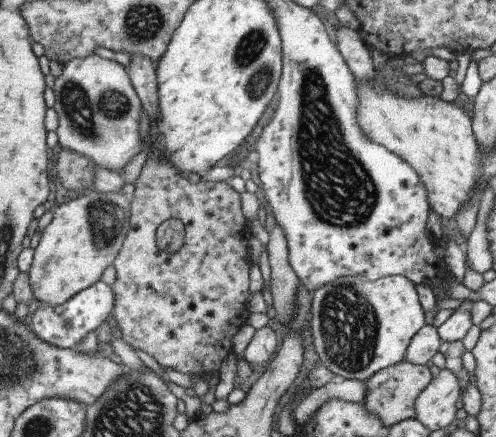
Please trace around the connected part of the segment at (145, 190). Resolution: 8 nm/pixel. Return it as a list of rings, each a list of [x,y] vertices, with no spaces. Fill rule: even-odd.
[[[151,152],[141,167],[139,178],[133,184],[135,190],[129,196],[129,212],[128,212],[128,232],[121,244],[121,248],[117,252],[113,260],[113,268],[115,268],[115,282],[111,284],[113,292],[113,309],[110,321],[117,330],[121,332],[122,340],[132,349],[144,352],[157,362],[163,368],[169,368],[179,373],[190,376],[205,376],[213,371],[218,371],[224,358],[232,353],[232,337],[237,333],[241,326],[245,325],[246,317],[249,312],[246,308],[245,301],[249,295],[249,268],[247,244],[249,240],[249,230],[245,216],[241,212],[240,194],[233,190],[227,181],[213,182],[199,178],[197,182],[189,182],[187,174],[181,174],[179,170],[174,170],[171,162],[163,156],[159,156],[159,152]],[[173,218],[183,223],[183,244],[181,248],[174,254],[161,252],[155,244],[155,231],[157,227],[165,220]]]

